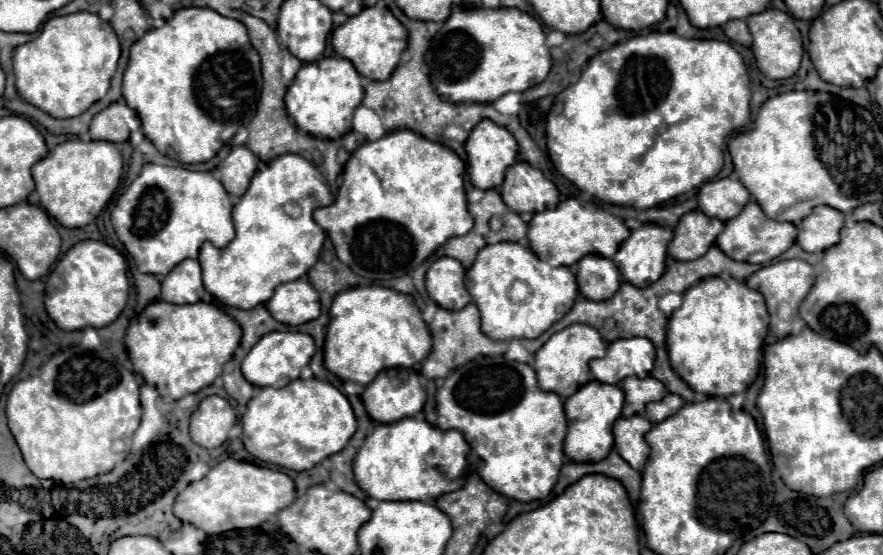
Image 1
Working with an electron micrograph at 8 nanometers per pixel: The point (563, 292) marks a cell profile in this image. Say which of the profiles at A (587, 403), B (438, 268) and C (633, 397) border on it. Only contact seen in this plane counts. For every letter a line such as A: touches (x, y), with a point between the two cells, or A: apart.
A: apart
B: touches (467, 288)
C: apart

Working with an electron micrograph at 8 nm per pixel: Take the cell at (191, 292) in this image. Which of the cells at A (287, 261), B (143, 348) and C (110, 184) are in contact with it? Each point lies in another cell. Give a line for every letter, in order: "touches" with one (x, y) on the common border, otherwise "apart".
A: touches (202, 281)
B: touches (185, 303)
C: apart

